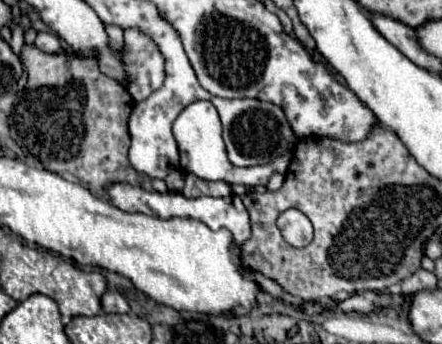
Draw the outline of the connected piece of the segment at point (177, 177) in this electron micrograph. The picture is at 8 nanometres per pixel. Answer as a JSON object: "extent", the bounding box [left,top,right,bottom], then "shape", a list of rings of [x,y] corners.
{"extent":[165,171,185,191],"shape":[[[171,171],[171,173],[165,177],[165,183],[167,183],[169,191],[181,191],[183,181],[185,181],[185,175],[183,175],[181,171]]]}

